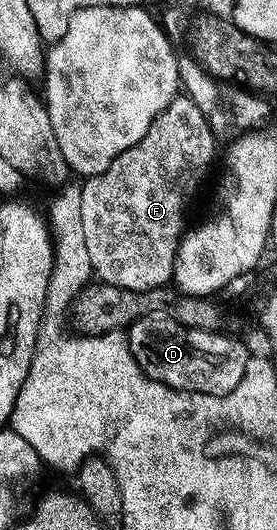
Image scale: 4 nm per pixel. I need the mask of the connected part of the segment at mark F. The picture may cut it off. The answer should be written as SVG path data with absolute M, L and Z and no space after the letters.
M178 96L155 116L151 128L147 128L147 136L139 144L115 156L102 174L81 182L79 213L83 215L83 240L87 243L87 256L91 256L93 273L100 281L135 292L172 283L177 249L187 229L185 209L208 176L217 145L219 139L203 112L199 112L199 104L188 96Z

